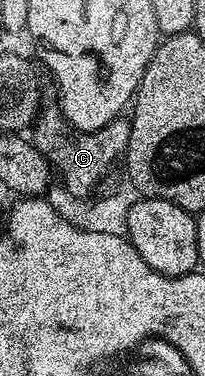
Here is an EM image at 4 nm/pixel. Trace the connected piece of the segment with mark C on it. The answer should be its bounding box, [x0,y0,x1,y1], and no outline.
[32,105,130,198]

